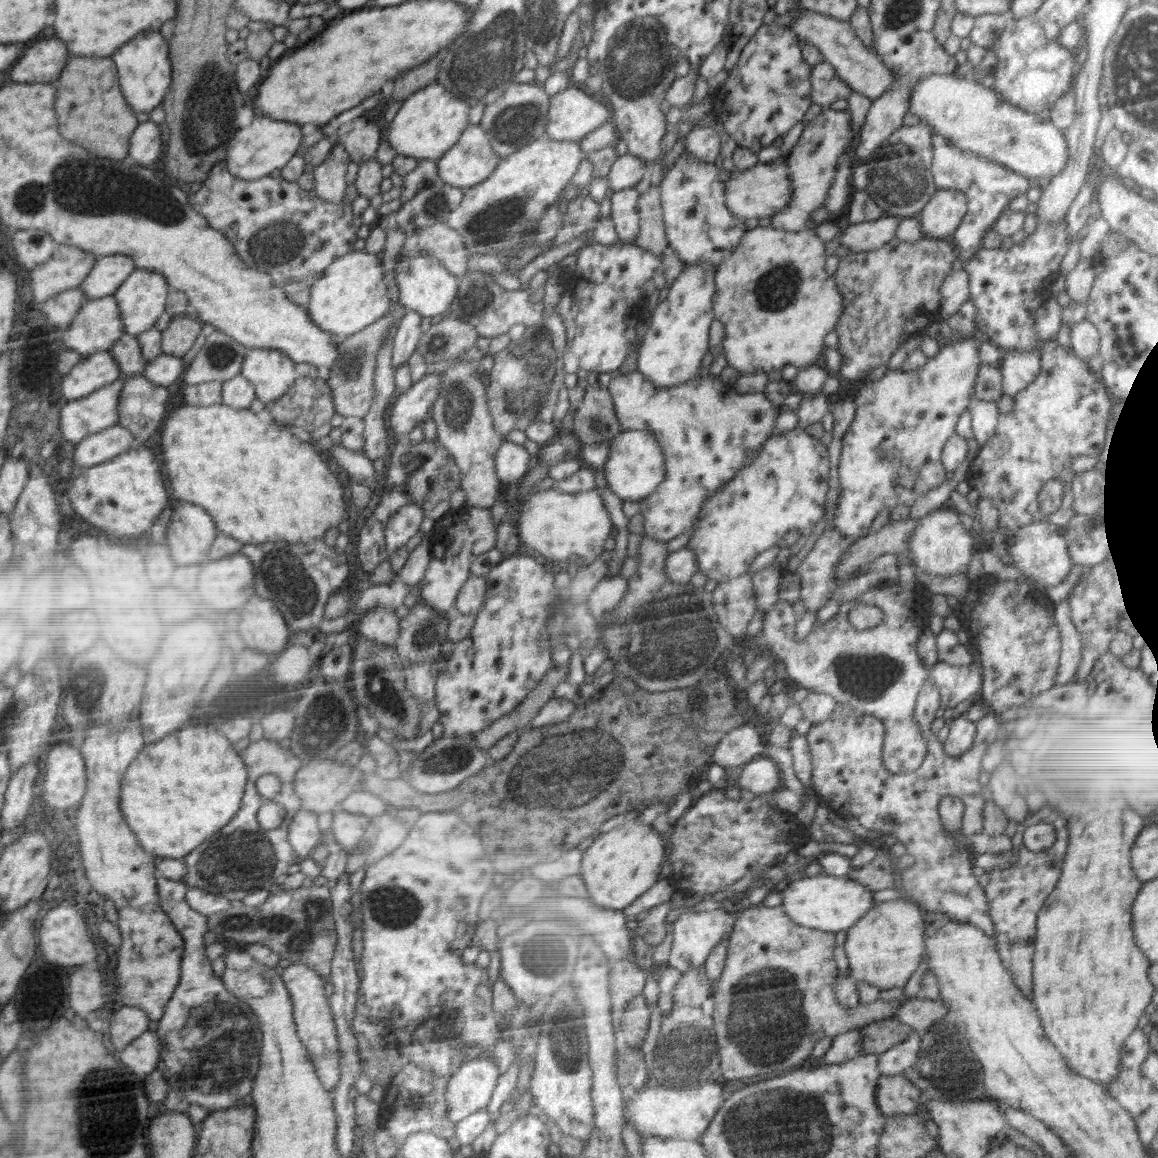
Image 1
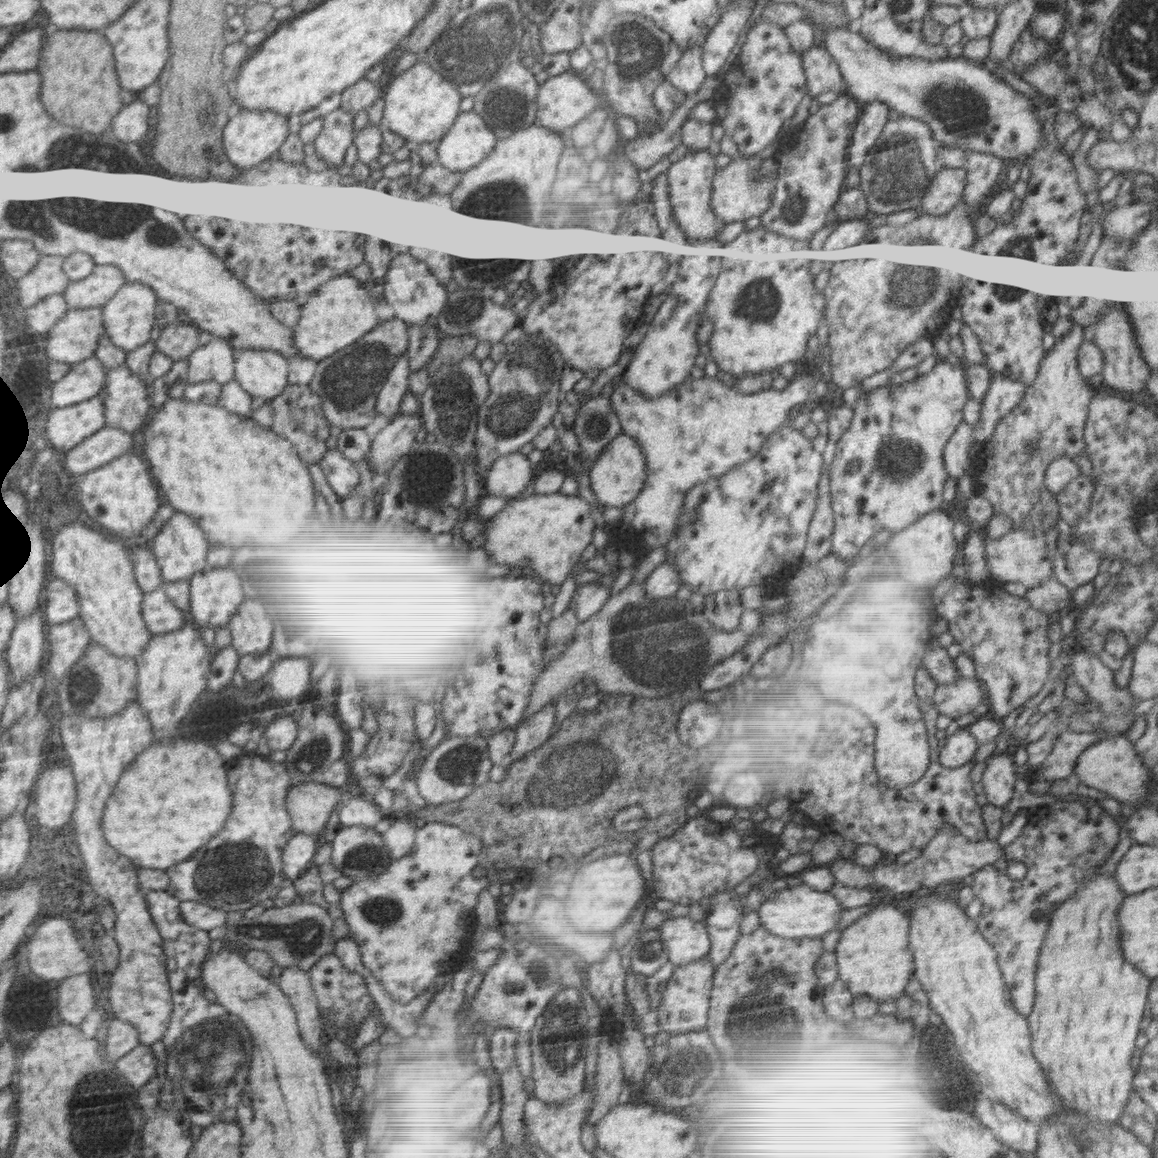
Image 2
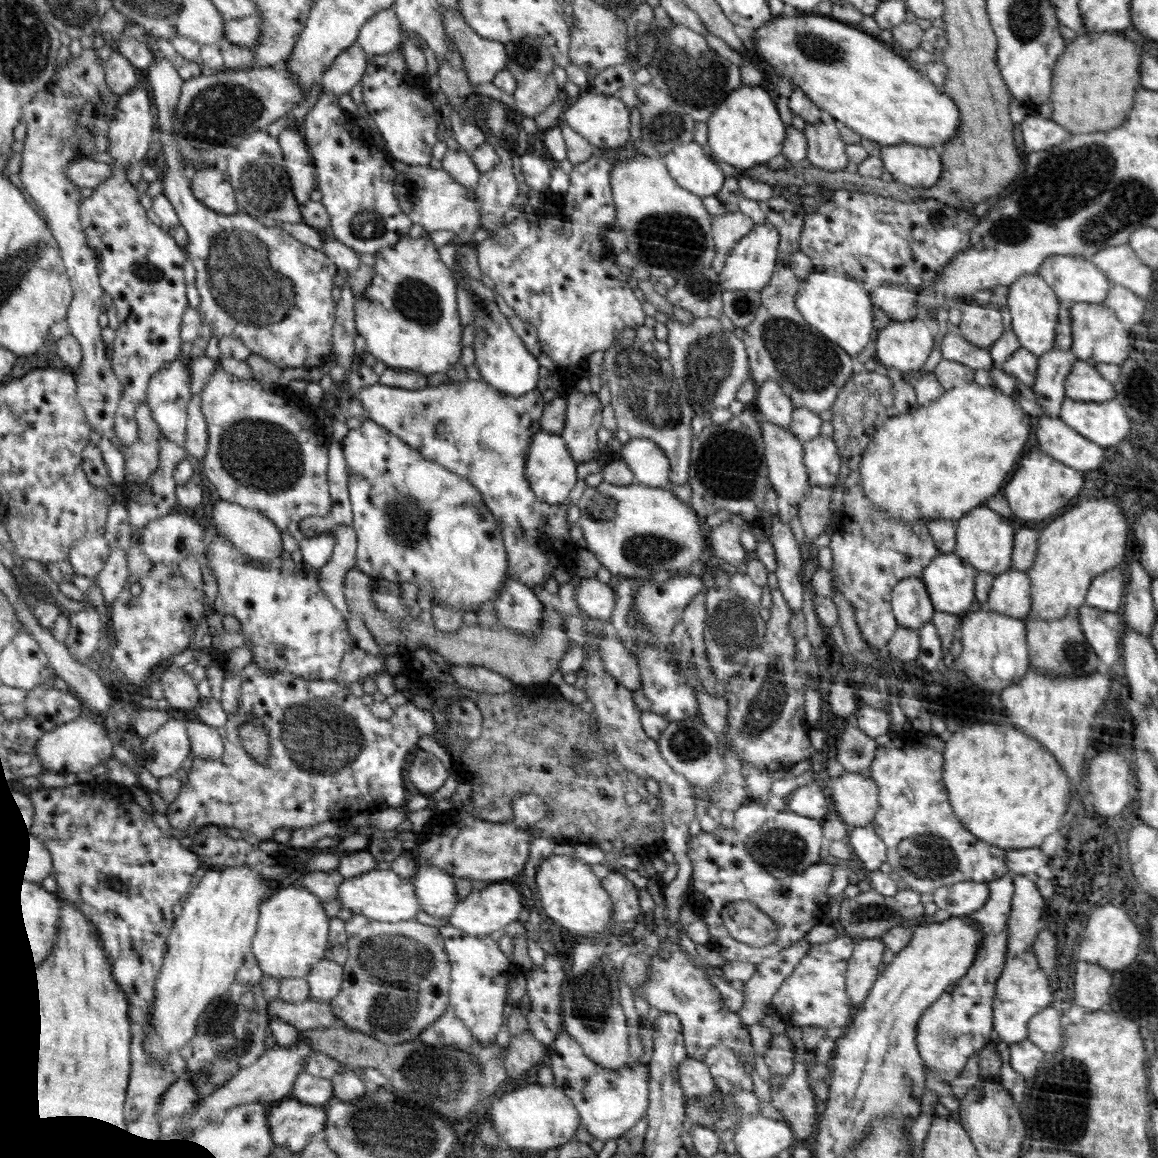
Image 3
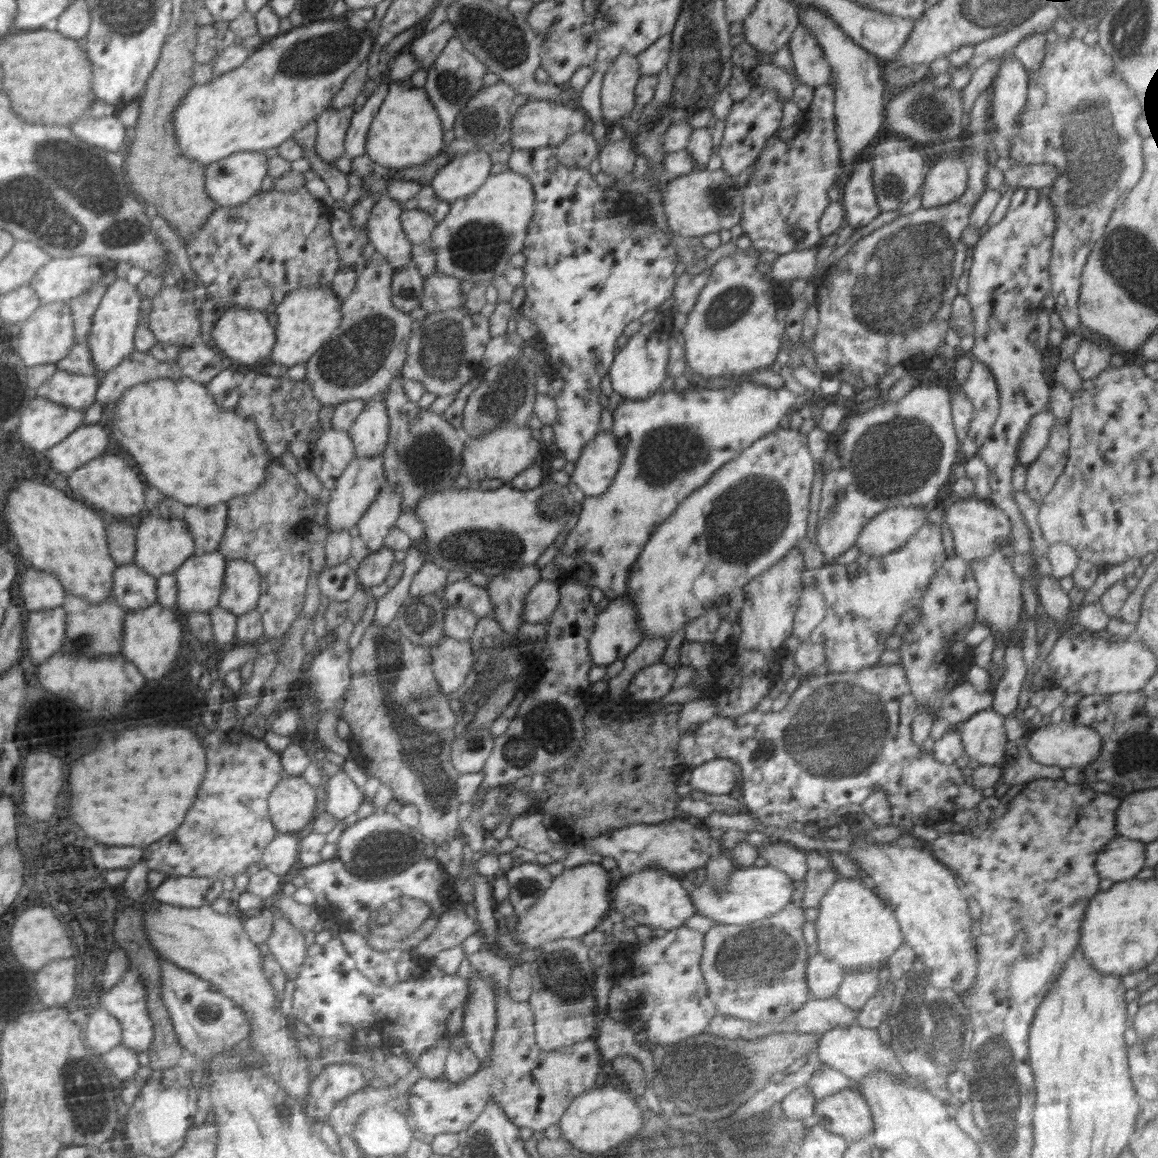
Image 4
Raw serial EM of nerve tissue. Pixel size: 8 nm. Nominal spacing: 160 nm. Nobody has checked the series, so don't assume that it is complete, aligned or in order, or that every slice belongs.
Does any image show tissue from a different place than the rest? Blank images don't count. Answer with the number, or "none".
none

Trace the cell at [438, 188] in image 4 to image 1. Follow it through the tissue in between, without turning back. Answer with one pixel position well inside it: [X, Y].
[472, 162]

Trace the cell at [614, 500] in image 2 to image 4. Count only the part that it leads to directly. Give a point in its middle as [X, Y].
[595, 472]

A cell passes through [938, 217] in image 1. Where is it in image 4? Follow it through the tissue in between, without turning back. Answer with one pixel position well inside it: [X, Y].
[947, 180]

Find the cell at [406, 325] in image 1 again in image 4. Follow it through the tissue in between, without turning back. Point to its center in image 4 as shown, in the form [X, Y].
[370, 431]

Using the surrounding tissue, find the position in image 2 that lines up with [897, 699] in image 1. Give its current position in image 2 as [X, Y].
[896, 710]

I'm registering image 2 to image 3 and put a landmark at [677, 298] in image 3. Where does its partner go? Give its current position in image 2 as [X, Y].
[478, 315]

